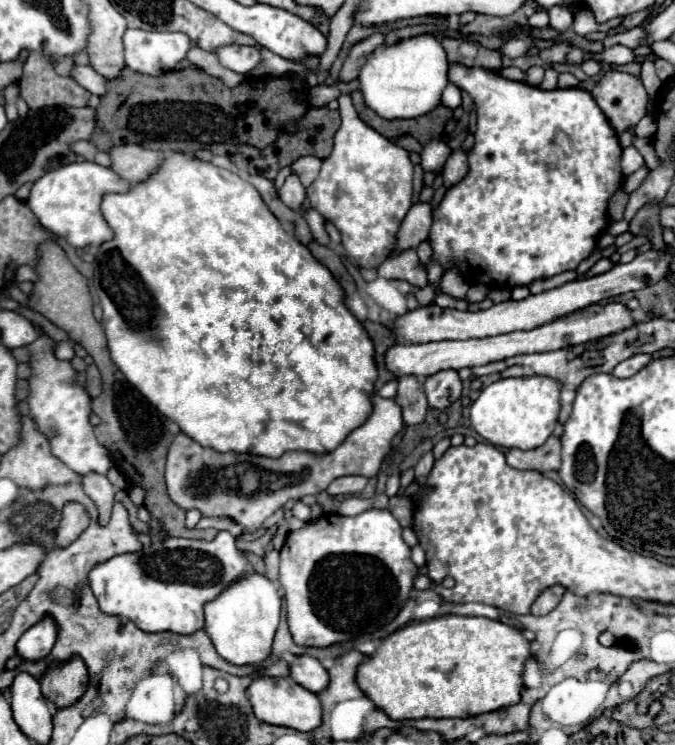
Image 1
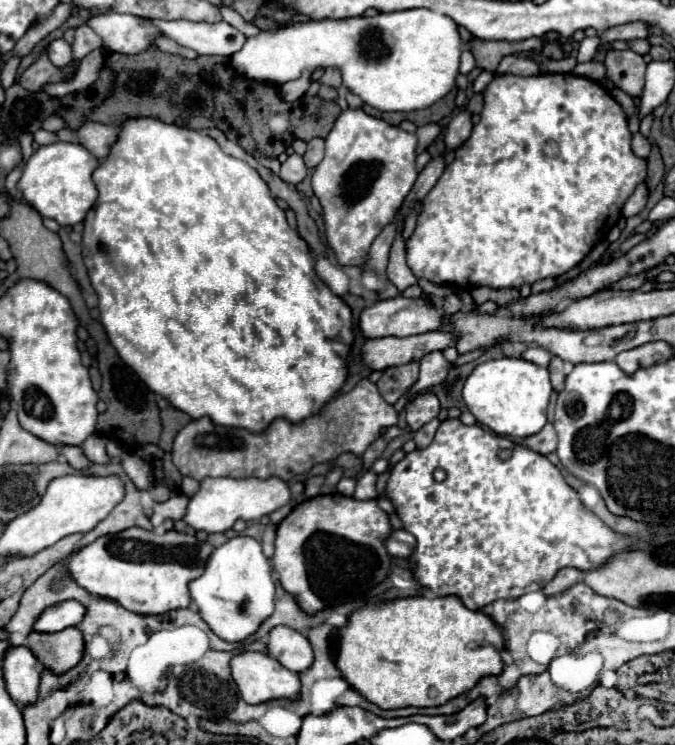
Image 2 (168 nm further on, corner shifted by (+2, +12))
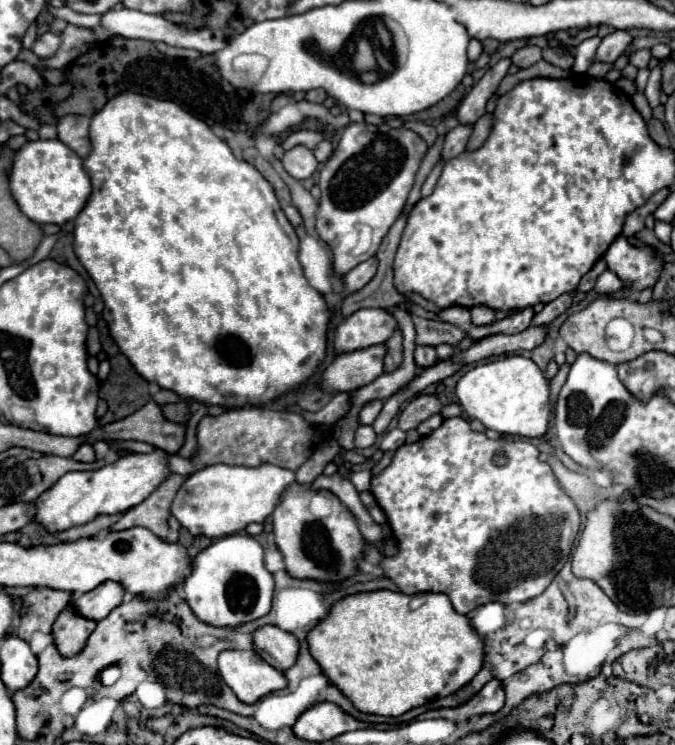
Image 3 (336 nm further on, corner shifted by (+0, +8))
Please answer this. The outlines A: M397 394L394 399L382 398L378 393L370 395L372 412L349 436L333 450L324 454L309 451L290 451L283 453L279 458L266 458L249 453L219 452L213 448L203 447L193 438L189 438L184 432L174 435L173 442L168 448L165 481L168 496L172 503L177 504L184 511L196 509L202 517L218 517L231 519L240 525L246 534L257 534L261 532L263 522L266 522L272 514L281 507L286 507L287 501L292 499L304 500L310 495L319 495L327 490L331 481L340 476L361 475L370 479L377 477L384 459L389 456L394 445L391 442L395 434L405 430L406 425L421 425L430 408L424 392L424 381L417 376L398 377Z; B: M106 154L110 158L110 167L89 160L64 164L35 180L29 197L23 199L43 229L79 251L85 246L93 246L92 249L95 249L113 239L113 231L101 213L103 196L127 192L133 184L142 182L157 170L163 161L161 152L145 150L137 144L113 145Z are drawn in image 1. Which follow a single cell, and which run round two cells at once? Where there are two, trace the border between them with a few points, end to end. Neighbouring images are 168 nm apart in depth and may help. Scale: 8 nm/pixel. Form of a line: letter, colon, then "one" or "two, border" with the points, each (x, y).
A: two, border (394, 399), (400, 408), (405, 425)
B: two, border (110, 166), (112, 171), (132, 184)

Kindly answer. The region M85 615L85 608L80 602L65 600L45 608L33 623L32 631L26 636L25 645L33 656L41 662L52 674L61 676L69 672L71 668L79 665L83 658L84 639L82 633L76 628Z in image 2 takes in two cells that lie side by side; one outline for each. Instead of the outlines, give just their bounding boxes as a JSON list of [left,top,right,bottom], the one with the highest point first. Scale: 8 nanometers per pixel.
[[32,600,85,633],[24,627,85,676]]

